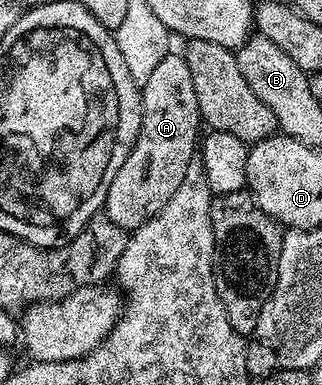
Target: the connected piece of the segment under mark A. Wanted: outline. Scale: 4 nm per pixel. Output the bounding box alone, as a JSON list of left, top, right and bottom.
[102,52,202,231]

